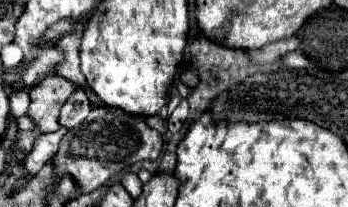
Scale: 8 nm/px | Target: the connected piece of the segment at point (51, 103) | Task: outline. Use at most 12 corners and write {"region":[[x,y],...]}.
{"region":[[46,78],[30,94],[26,116],[48,134],[60,128],[58,114],[74,86]]}

